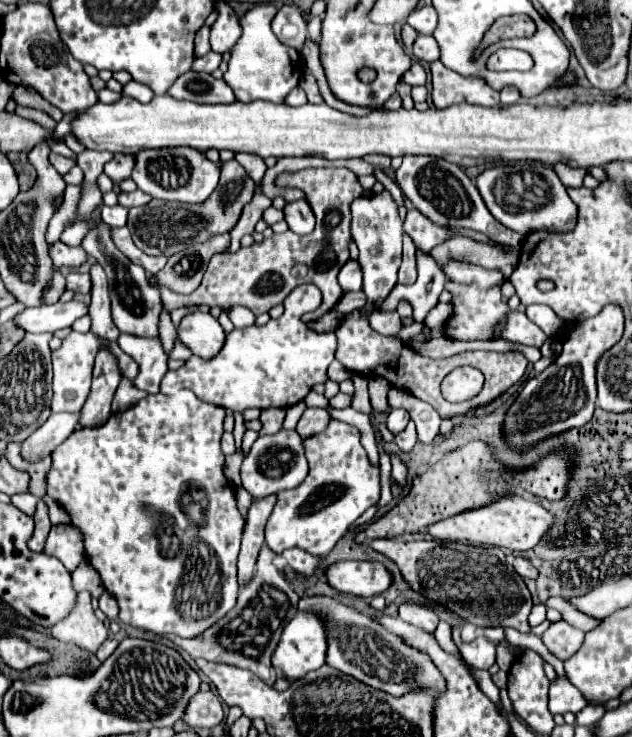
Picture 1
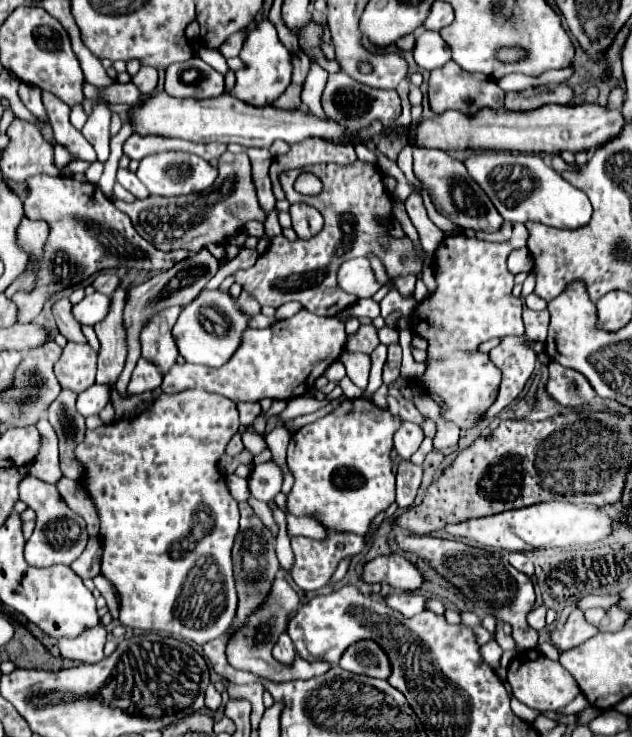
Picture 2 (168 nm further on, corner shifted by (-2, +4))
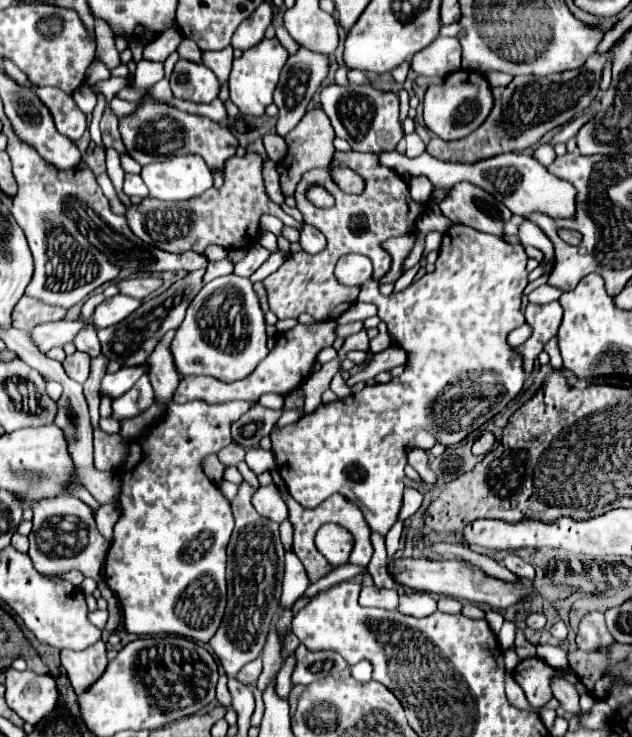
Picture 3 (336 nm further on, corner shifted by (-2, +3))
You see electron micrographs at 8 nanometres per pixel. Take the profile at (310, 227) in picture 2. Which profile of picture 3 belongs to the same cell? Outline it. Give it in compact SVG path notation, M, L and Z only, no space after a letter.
M304 225L300 231L300 245L306 253L316 255L326 247L326 237L312 225Z

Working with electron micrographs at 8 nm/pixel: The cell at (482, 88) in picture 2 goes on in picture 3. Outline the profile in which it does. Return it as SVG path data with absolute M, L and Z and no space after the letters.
M456 71L454 75L446 77L442 85L430 85L424 97L424 123L426 127L444 141L456 141L470 135L474 129L482 125L488 117L492 105L490 97L490 83L480 73L470 71Z

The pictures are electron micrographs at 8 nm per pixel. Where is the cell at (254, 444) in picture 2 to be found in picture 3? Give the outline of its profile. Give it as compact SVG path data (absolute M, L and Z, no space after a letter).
M248 449L246 451L246 459L248 467L260 475L264 471L270 471L270 469L276 469L276 461L274 461L274 453L272 451L264 451L264 449Z

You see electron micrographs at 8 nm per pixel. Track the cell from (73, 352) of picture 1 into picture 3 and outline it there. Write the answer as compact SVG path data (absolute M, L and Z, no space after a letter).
M76 351L74 355L66 357L62 361L62 365L64 365L64 371L66 371L66 375L70 379L74 379L76 383L84 385L84 381L88 379L88 373L90 373L90 357L86 357L86 353Z

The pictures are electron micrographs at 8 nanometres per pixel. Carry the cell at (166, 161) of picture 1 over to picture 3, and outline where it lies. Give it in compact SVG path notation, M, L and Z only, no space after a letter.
M182 155L142 167L142 179L150 197L162 201L186 201L212 187L212 173L198 155Z

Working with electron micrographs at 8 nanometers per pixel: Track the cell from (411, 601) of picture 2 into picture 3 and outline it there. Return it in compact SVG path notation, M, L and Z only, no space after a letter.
M364 587L360 593L362 607L380 607L380 609L396 609L398 607L398 591L396 589L378 589Z

